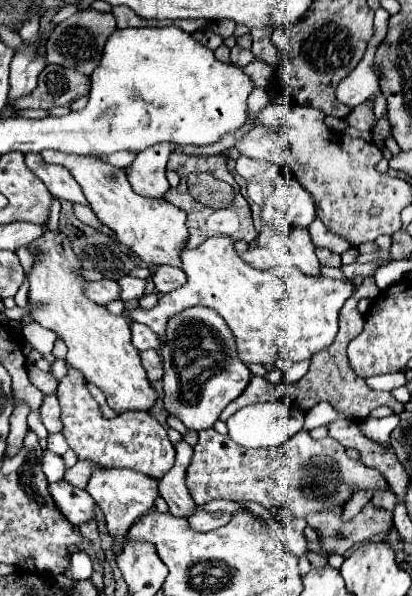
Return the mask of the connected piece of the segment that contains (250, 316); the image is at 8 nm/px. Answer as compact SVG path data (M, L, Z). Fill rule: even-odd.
M228 235L210 237L200 247L184 251L182 269L188 277L184 287L162 295L154 309L136 307L128 311L128 319L150 327L162 347L166 323L174 315L196 305L210 307L230 327L236 341L236 353L246 365L272 365L282 357L296 363L326 349L338 333L338 311L342 309L344 299L354 293L352 281L336 281L328 277L310 279L296 267L276 267L268 271L254 269L240 259L232 245L232 237Z

